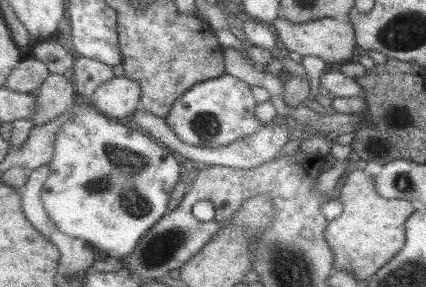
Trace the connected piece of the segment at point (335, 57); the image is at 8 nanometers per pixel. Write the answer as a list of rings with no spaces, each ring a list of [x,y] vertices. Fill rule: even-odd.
[[[281,16],[272,22],[279,33],[279,38],[286,46],[286,52],[295,51],[301,56],[319,56],[327,63],[345,63],[354,59],[359,51],[355,41],[355,28],[349,24],[347,19],[322,18],[304,24],[290,23]]]

